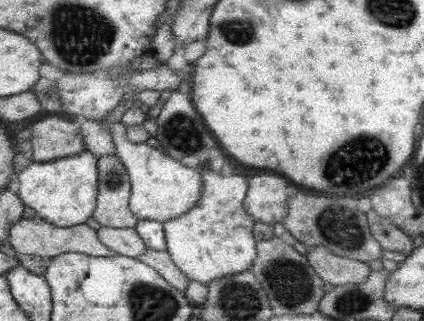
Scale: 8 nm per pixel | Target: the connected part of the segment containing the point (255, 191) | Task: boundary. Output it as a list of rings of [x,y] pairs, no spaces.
[[[255,176],[246,198],[246,208],[256,222],[281,223],[285,216],[287,182],[277,176]]]

